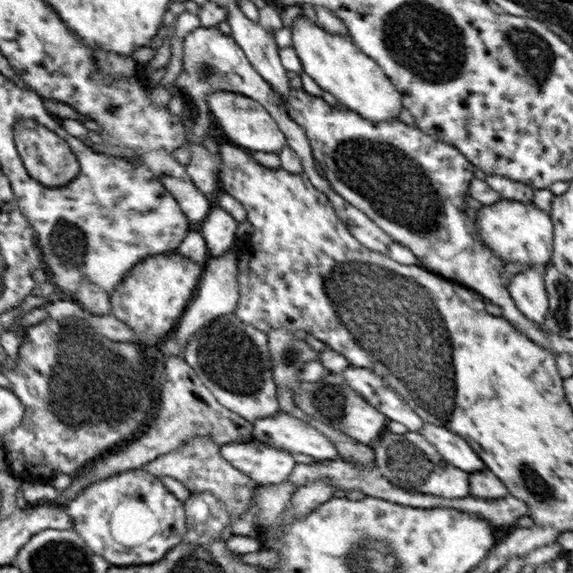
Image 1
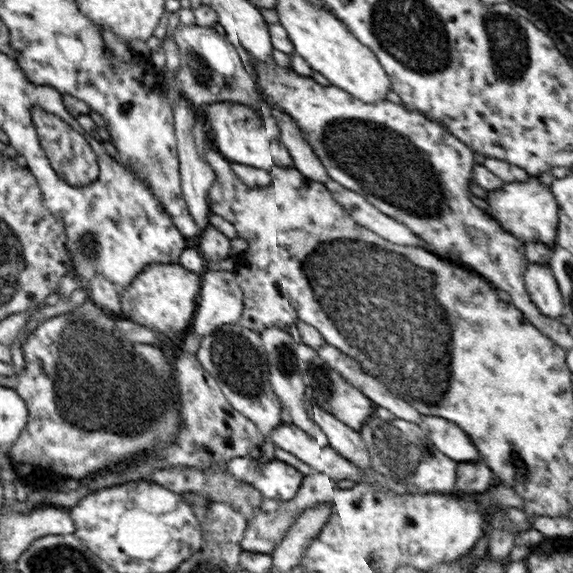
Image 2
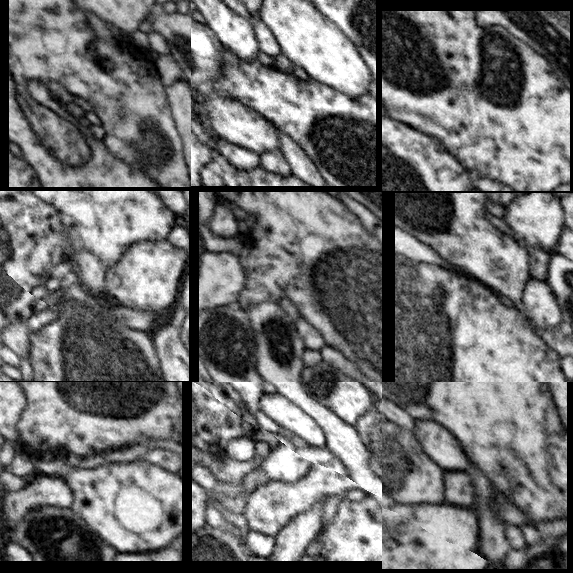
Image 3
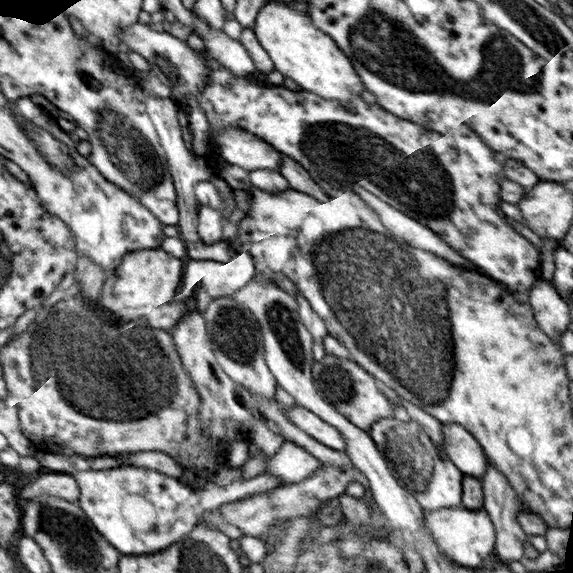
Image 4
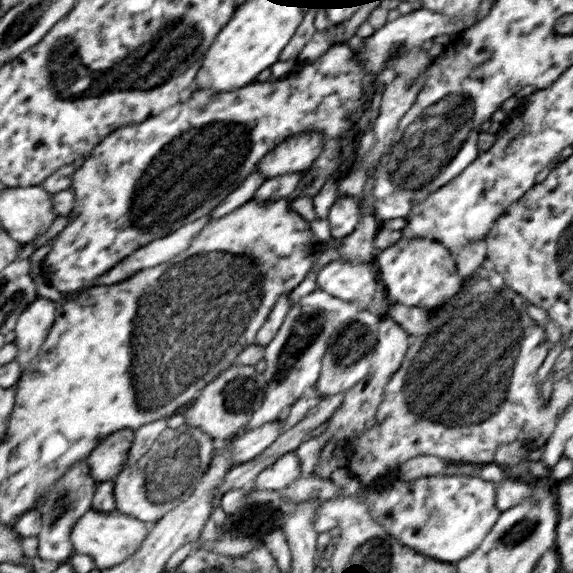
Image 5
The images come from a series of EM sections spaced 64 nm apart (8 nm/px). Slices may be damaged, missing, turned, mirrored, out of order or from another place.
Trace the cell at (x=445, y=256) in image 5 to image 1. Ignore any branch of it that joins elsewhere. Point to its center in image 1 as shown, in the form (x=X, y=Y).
(x=151, y=300)

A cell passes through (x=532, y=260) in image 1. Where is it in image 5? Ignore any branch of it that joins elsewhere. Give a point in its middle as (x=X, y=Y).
(x=25, y=212)

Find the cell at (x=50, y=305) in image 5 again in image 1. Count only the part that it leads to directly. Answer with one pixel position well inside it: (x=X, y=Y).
(x=528, y=289)

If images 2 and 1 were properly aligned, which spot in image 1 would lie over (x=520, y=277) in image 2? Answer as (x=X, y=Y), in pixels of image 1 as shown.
(x=509, y=291)

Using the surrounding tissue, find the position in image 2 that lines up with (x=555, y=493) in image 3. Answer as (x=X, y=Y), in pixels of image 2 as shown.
(x=566, y=482)

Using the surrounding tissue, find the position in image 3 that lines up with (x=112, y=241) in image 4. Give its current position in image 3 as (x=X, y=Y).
(x=111, y=226)

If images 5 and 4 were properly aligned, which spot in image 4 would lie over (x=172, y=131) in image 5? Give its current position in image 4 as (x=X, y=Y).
(x=382, y=129)

